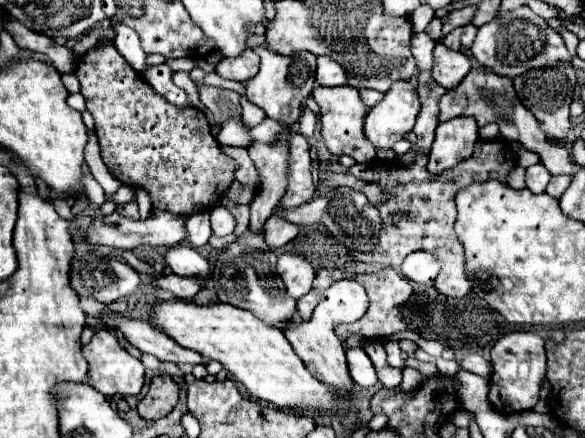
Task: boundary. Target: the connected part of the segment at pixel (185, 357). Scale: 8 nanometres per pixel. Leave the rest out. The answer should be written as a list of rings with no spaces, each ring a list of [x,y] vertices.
[[[103,310],[101,316],[97,318],[87,316],[87,324],[93,330],[99,330],[99,324],[113,324],[113,328],[121,330],[123,336],[133,346],[137,346],[141,352],[153,354],[161,362],[175,362],[175,364],[201,364],[203,362],[201,354],[181,348],[175,340],[169,340],[163,332],[157,332],[157,328],[153,328],[147,320],[133,320],[133,318],[125,318],[121,314]]]

